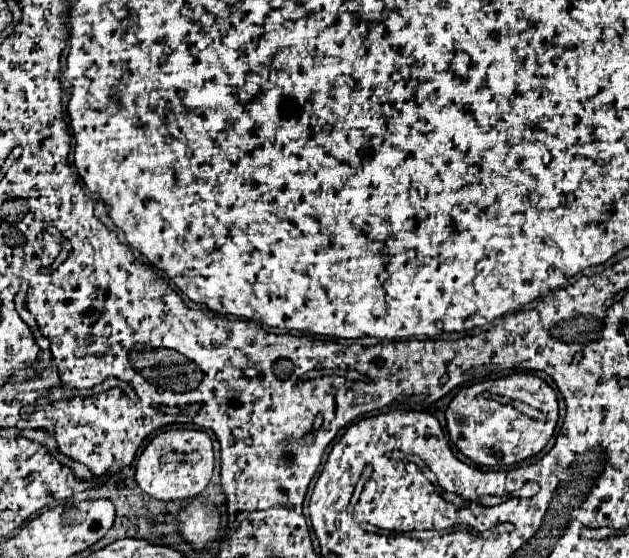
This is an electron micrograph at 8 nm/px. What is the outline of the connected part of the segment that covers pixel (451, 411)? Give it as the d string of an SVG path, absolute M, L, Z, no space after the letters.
M523 372L465 386L445 410L447 432L457 450L475 464L495 468L505 468L539 454L555 430L557 416L557 396L553 388L541 378Z

